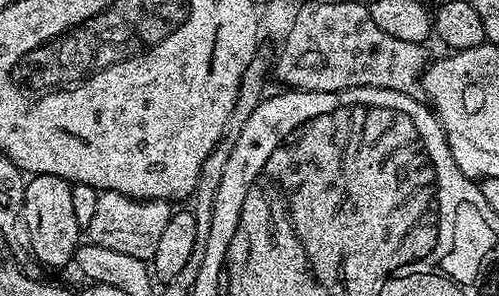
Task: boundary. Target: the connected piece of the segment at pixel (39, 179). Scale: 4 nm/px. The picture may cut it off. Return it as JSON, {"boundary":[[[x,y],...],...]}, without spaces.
{"boundary":[[[54,174],[32,176],[24,186],[22,228],[37,264],[45,269],[68,268],[73,263],[75,250],[82,240],[78,218],[74,218],[72,185]]]}

